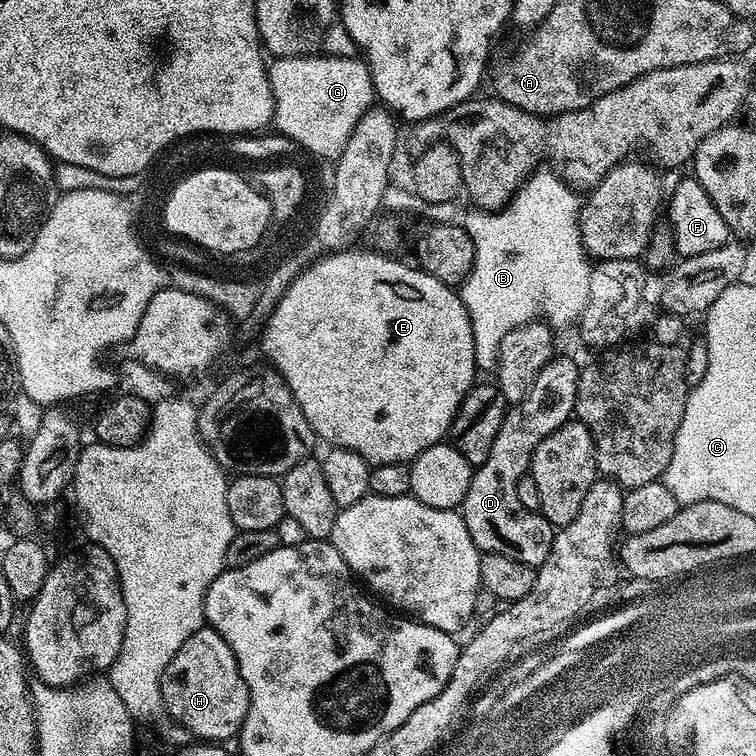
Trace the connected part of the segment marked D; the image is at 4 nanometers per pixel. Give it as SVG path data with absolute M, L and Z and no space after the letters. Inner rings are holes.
M560 355L549 364L542 366L541 372L534 378L529 393L521 401L509 407L506 418L502 422L502 430L498 430L498 438L494 438L494 446L490 446L490 458L486 458L486 462L482 462L473 471L472 481L466 490L466 498L462 505L462 515L466 530L481 553L506 554L506 558L518 558L518 562L526 562L533 566L546 562L552 549L554 525L539 512L531 512L526 510L526 506L522 506L522 501L518 499L518 478L529 475L532 467L532 452L538 450L538 442L542 442L542 438L554 434L554 430L558 430L573 419L580 370L579 363L575 364L570 357Z

